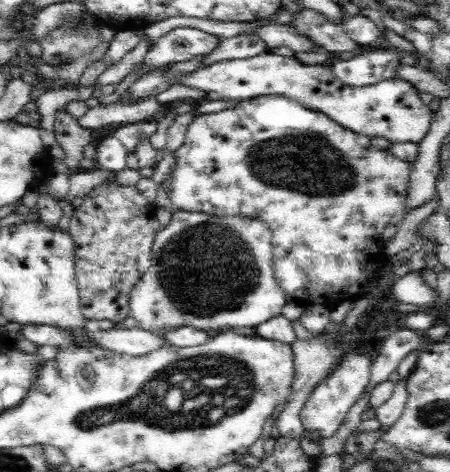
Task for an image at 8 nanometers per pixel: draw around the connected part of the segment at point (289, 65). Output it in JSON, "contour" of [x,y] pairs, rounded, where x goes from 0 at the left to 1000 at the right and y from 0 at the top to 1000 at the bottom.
{"contour":[[[602,110],[580,112],[571,121],[553,121],[553,125],[518,125],[509,129],[484,129],[473,138],[458,138],[453,144],[433,150],[429,159],[407,159],[393,167],[393,176],[416,180],[416,184],[433,184],[456,193],[462,203],[476,203],[487,214],[540,214],[560,206],[587,201],[620,201],[642,210],[660,212],[660,218],[687,229],[696,235],[711,235],[784,282],[820,290],[822,294],[856,294],[867,307],[878,303],[920,303],[931,307],[940,299],[940,290],[953,278],[964,237],[953,233],[927,189],[907,172],[891,165],[864,167],[864,172],[847,172],[838,180],[820,180],[816,184],[776,184],[762,180],[742,159],[738,146],[727,138],[702,136],[680,138],[660,131],[651,119],[631,121]]]}

